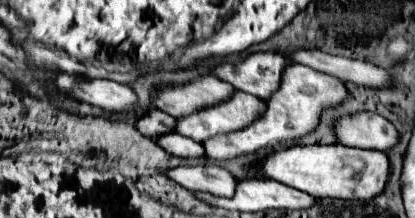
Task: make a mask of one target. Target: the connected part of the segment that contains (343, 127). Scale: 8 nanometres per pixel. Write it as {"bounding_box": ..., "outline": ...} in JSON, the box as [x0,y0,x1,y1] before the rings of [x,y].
{"bounding_box":[335,112,399,150],"outline":[[[359,112],[355,116],[341,116],[335,120],[335,138],[343,146],[389,150],[397,144],[399,134],[395,126],[375,112]]]}

